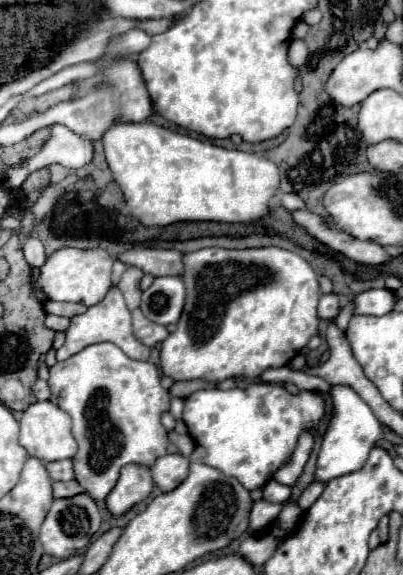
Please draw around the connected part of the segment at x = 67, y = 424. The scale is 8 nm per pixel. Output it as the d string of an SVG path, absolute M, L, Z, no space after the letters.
M35 402L31 404L19 422L21 434L19 434L19 444L27 450L29 456L39 458L43 462L57 462L57 460L67 460L73 458L77 452L77 444L71 436L71 416L63 412L61 408L55 408L51 402Z

